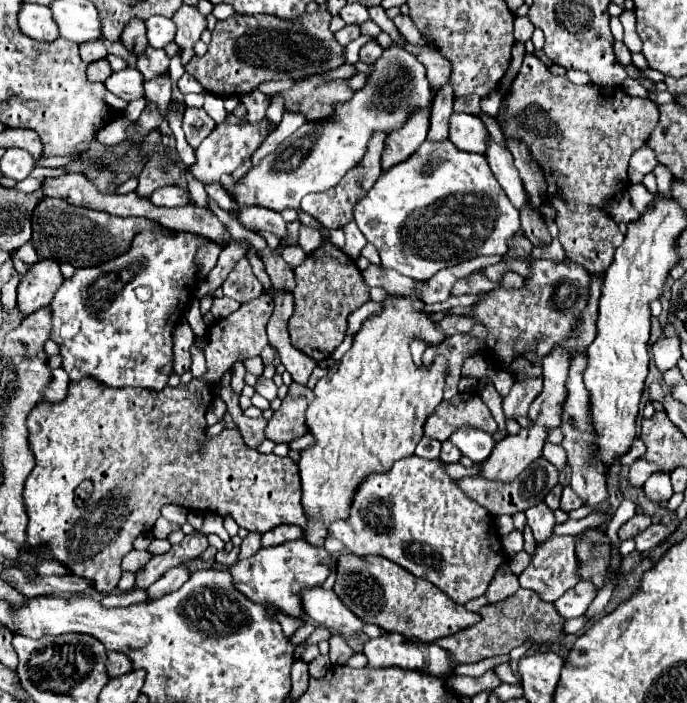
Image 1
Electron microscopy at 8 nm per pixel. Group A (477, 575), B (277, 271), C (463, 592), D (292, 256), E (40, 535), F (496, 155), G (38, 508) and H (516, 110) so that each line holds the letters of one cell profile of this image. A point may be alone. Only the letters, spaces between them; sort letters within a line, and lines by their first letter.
A C
B
D
E G
F
H

